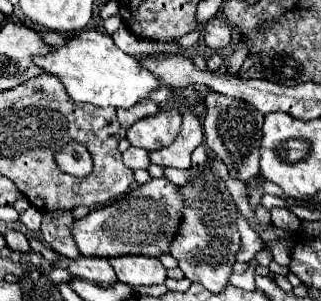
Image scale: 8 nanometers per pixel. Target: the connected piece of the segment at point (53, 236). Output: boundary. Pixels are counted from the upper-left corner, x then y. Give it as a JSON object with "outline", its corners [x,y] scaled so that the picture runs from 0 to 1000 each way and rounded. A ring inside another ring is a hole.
{"outline":[[[221,701],[134,708],[134,741],[128,741],[134,794],[159,814],[165,834],[178,834],[215,860],[240,860],[252,847],[240,827],[240,807],[227,794],[227,774],[221,774],[227,741],[234,741],[234,721],[221,714]]]}

